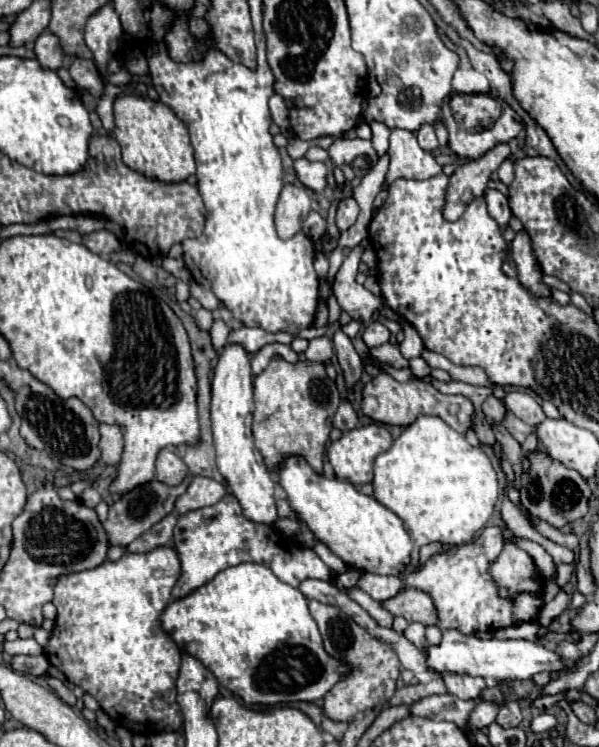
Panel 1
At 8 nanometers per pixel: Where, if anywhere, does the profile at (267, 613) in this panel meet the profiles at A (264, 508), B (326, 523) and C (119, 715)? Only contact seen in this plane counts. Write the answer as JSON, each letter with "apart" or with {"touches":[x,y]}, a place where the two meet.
{"A":"apart","B":"apart","C":{"touches":[163,629]}}

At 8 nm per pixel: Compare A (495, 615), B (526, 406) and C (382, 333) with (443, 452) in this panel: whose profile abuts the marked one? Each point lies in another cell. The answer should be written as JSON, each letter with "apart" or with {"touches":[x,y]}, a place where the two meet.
{"A":{"touches":[470,540]},"B":"apart","C":"apart"}

